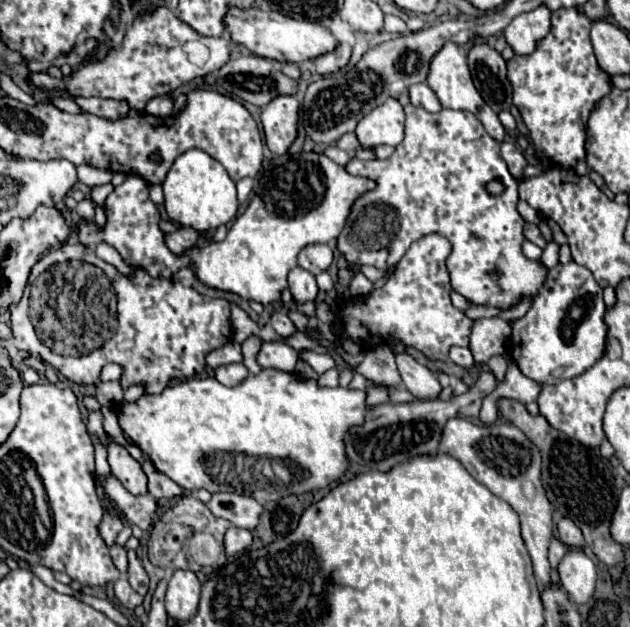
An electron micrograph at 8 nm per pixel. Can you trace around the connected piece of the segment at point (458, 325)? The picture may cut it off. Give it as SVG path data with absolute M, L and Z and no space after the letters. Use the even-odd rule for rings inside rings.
M440 234L416 240L382 288L372 290L366 298L362 298L364 302L360 298L348 298L334 308L336 332L356 344L364 344L364 332L374 334L374 338L396 338L404 346L416 346L416 350L424 352L432 360L446 360L452 346L468 346L474 320L470 320L450 300L452 286L446 270L450 252L450 242ZM366 306L370 322L364 318Z

